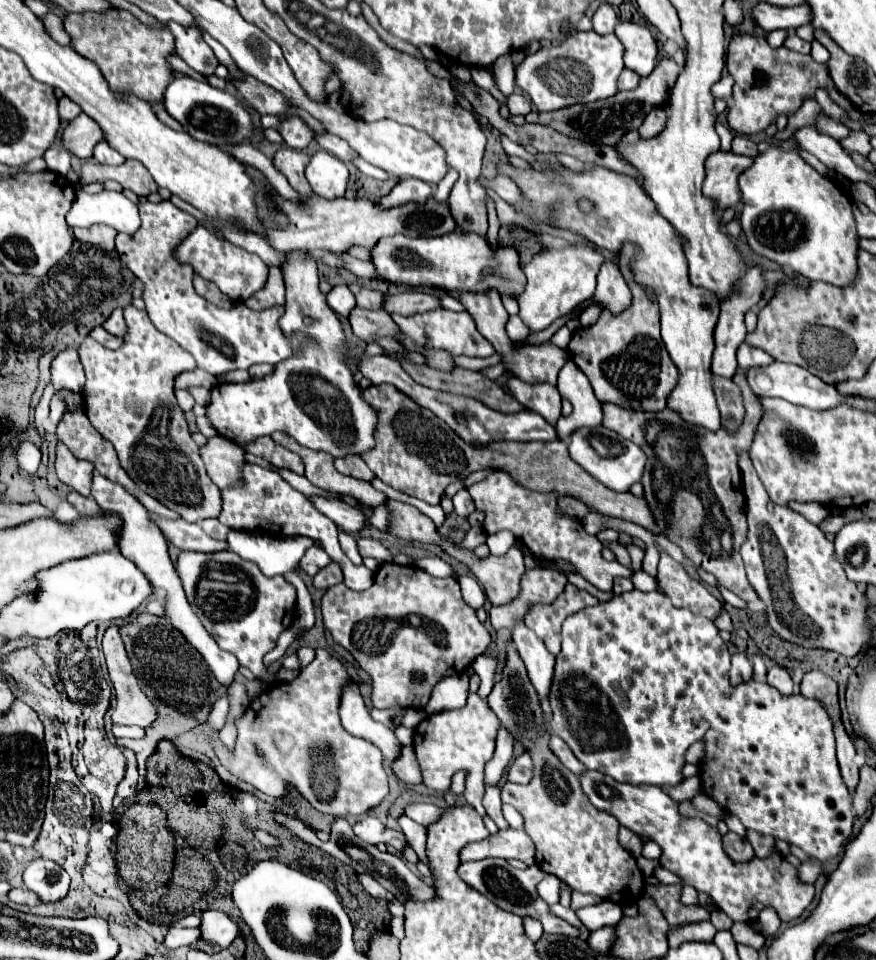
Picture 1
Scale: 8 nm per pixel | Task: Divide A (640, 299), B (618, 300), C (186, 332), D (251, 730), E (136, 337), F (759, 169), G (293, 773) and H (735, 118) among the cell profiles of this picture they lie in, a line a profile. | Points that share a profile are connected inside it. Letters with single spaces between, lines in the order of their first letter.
A
B
C
D G
E
F
H

